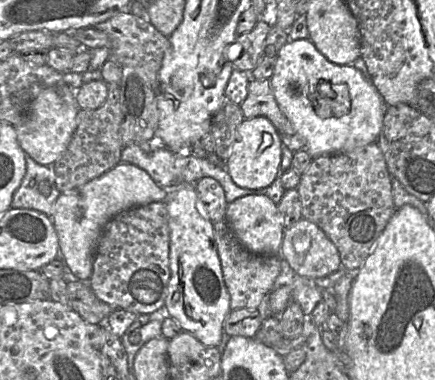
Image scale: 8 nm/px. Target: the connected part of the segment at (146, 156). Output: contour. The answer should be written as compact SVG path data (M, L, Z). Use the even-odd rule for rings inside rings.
M130 144L123 147L121 153L121 162L132 163L142 168L159 186L163 187L166 191L168 191L170 187L178 186L182 183L195 184L203 177L213 177L224 188L226 201L228 204L240 197L247 195L266 195L271 198L274 203L279 204L286 191L281 182L281 175L277 176L274 182L266 188L246 189L238 186L225 168L214 165L207 159L200 159L193 156L183 156L167 147L158 148L151 153L145 153L137 144Z

